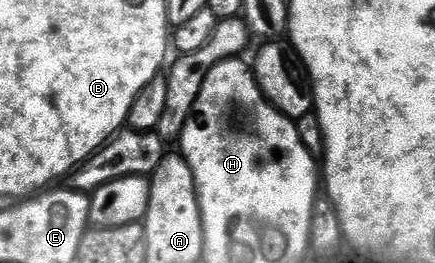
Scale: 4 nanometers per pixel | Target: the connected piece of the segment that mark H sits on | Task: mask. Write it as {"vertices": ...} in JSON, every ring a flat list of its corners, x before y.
{"vertices":[[243,58,227,59,218,65,214,65,214,69,210,69,210,73,204,78,204,83,200,86,198,93,198,101,194,105,192,115,186,121,184,131,180,134,178,140,179,154,190,165,190,169,196,178,196,192,200,198,200,216,202,217,202,225,204,233,222,233,228,228,228,222,231,219,237,219,239,215,260,215,260,219,268,219,268,223,280,223,280,227,284,227,284,231,288,231,288,239,304,241,305,233,313,233,314,225,312,225,312,206,316,203,316,179,318,183,318,163,313,159,312,154,302,145,302,137,298,133,296,123,291,119,287,119,277,107,273,107,268,102,268,98,262,93,262,89,258,85,255,74,244,64]]}

